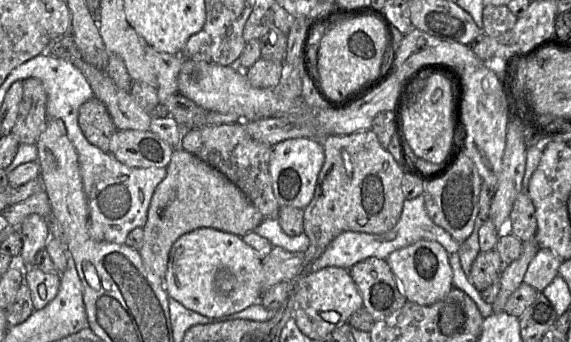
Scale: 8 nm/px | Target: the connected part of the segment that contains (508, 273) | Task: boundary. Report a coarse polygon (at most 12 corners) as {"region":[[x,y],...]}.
{"region":[[534,240],[523,243],[520,257],[504,266],[492,312],[504,311],[523,283],[539,250]]}

